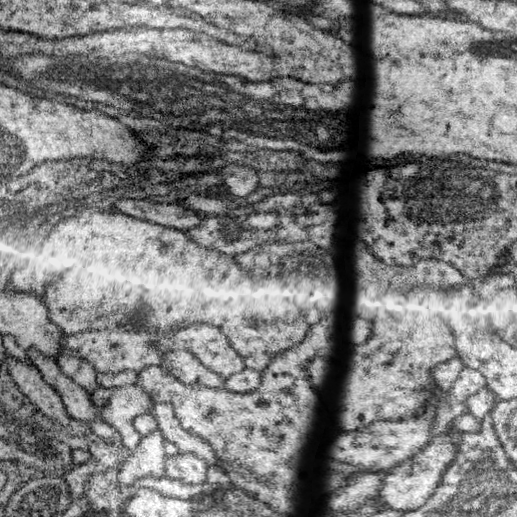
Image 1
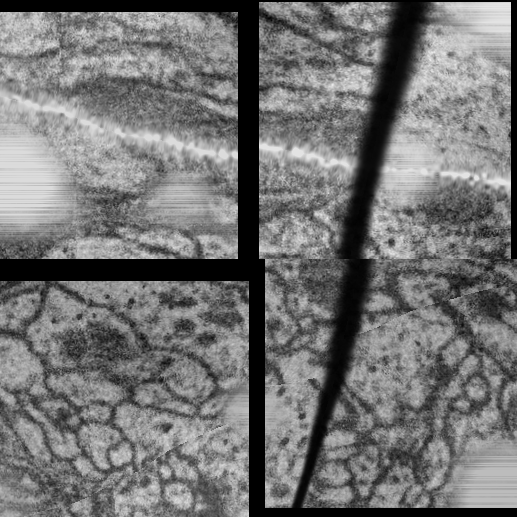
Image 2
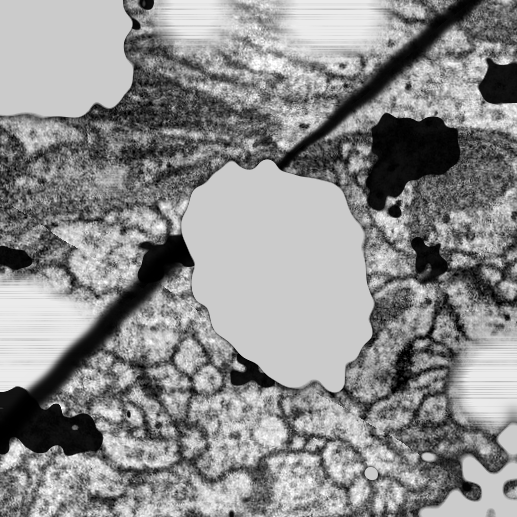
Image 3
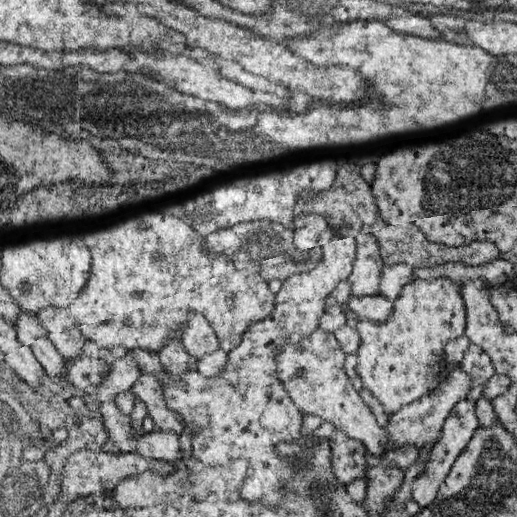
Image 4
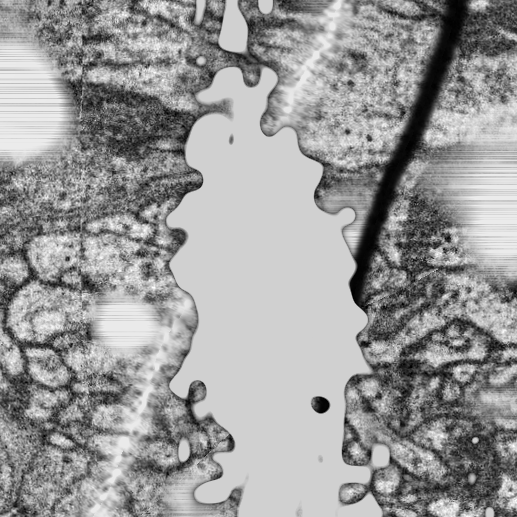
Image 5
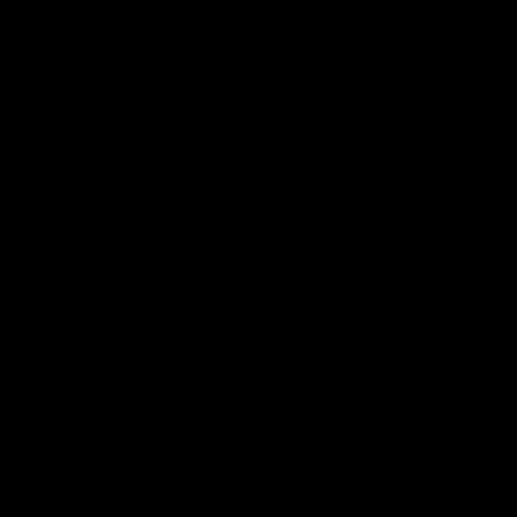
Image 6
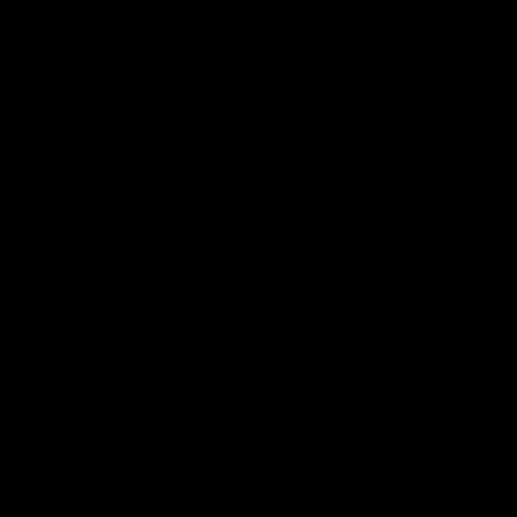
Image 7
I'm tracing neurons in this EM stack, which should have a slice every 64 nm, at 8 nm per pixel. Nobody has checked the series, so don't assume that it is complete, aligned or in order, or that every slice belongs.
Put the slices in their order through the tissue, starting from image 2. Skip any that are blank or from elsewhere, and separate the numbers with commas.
2, 1, 4, 3, 5

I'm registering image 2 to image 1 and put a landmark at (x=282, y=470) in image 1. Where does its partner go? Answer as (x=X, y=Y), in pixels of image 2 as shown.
(x=244, y=487)

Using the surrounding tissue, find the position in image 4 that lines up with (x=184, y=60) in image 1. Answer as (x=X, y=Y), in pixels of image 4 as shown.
(x=168, y=84)

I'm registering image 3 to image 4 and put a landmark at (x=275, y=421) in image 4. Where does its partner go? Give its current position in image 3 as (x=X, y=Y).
(x=270, y=436)

